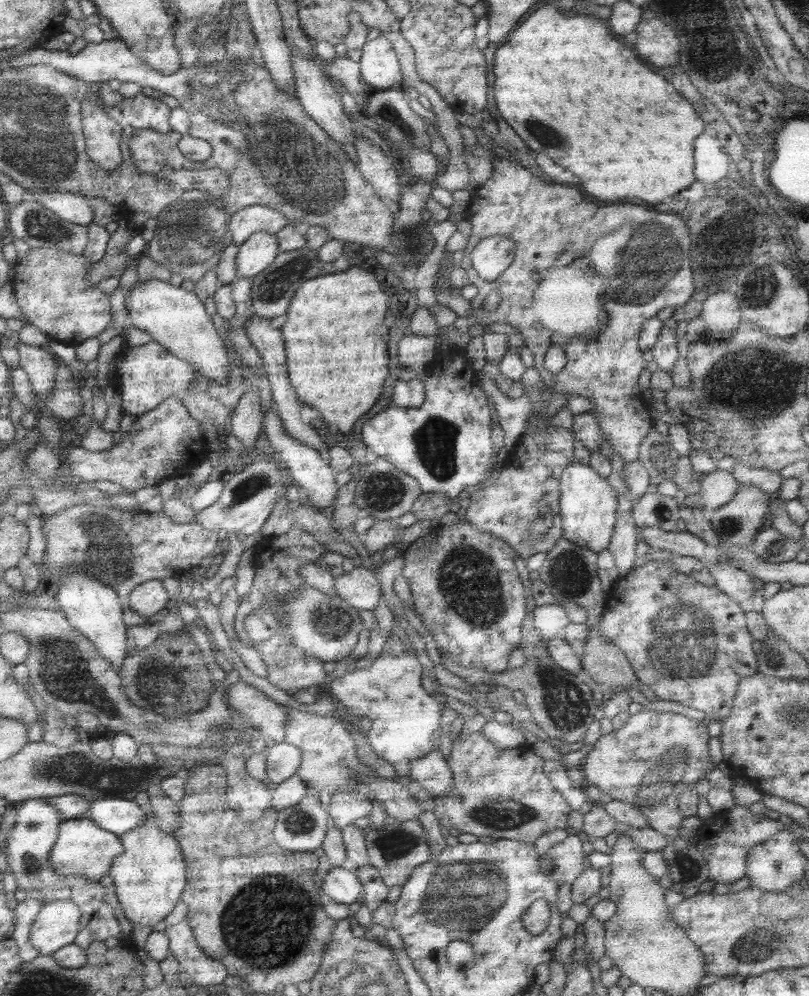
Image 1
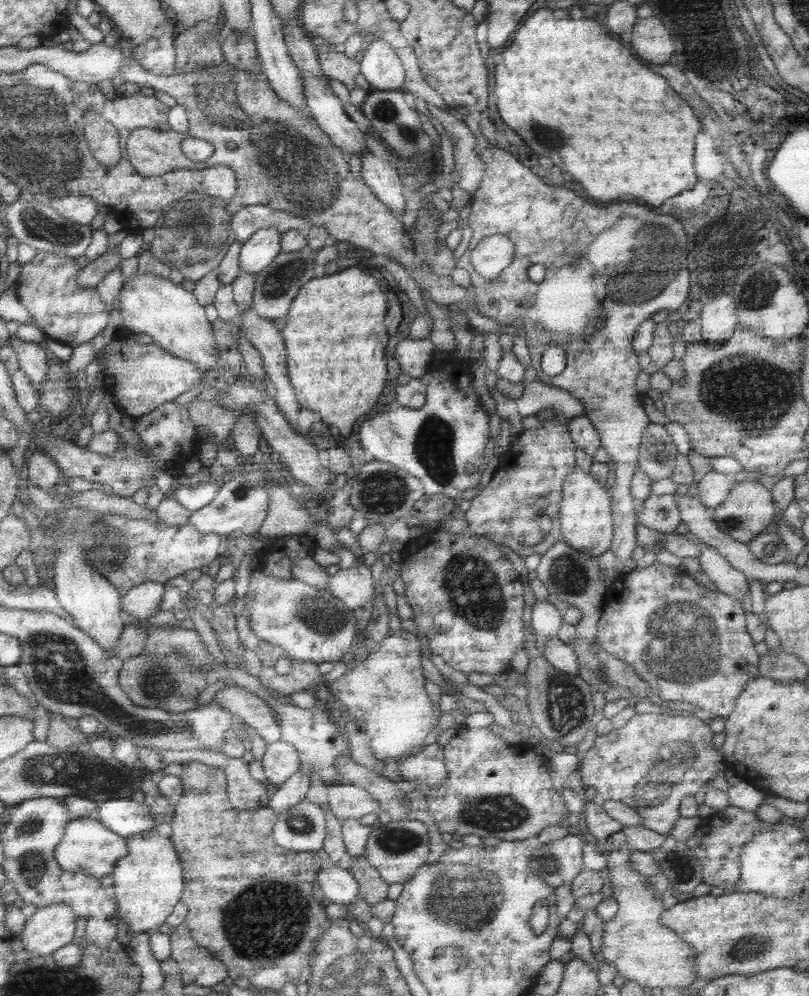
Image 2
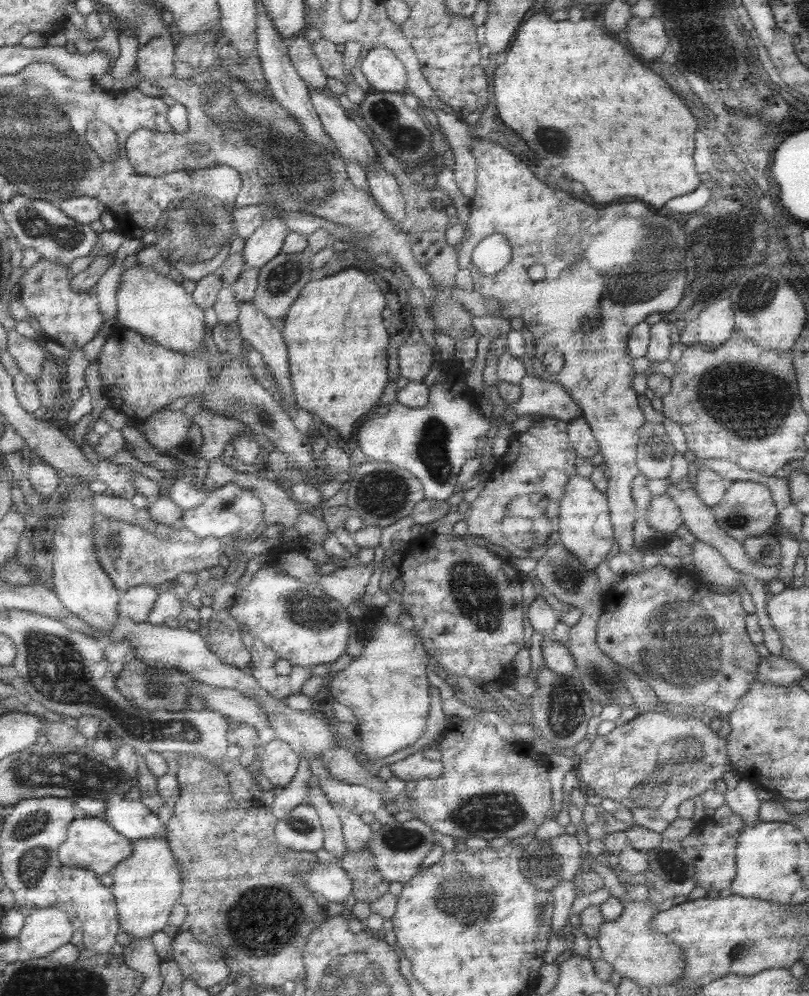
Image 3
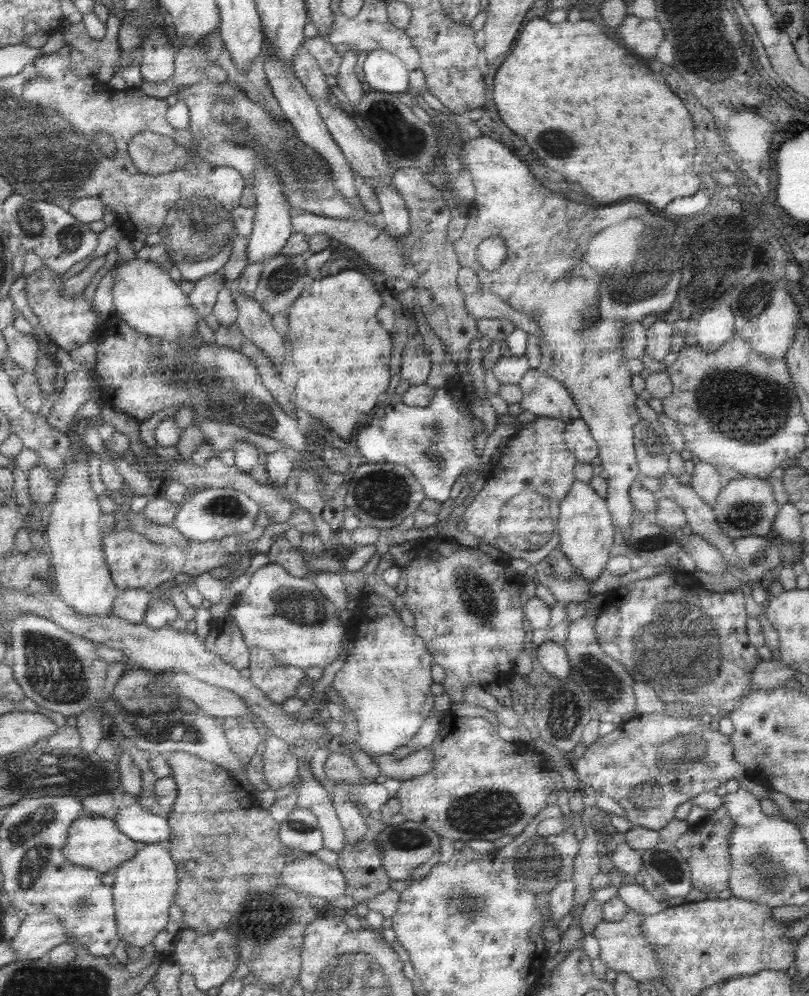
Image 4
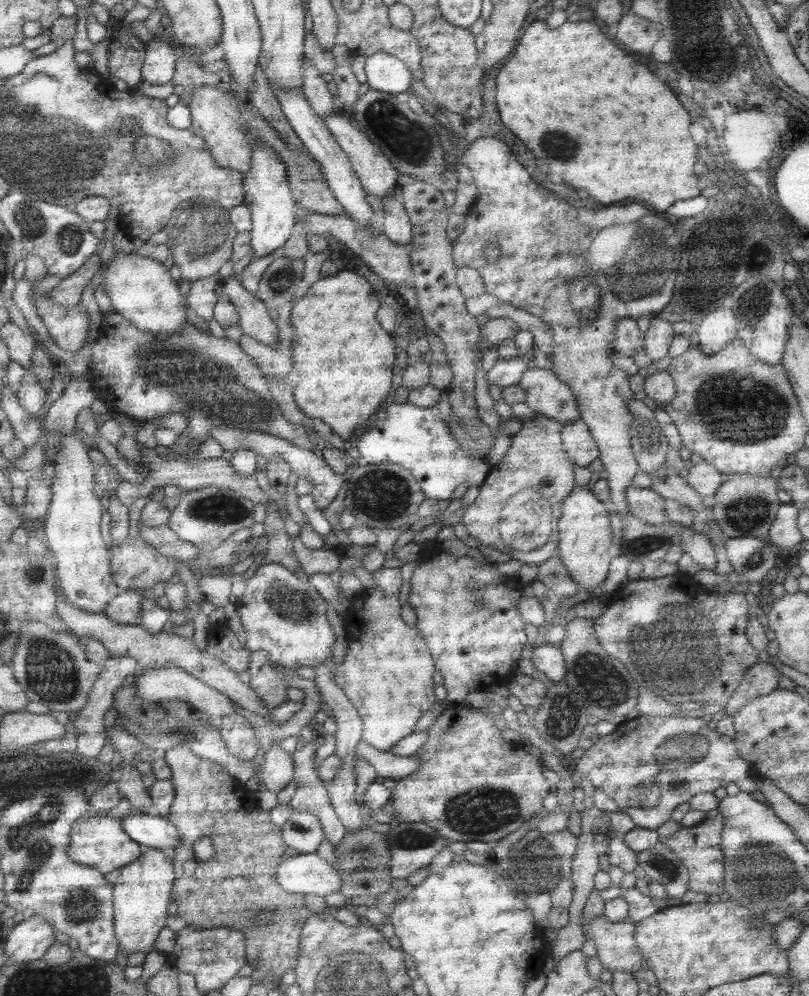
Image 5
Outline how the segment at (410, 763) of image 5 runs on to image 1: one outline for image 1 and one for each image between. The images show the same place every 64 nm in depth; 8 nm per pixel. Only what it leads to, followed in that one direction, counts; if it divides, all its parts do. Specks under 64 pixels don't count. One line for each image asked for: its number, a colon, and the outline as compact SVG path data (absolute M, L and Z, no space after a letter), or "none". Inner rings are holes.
1: M439 748L431 750L429 754L413 760L409 764L409 778L413 784L419 784L433 798L447 796L453 784L453 774L443 760Z
2: M429 744L415 756L405 758L401 764L397 764L397 770L403 782L411 782L417 788L439 788L447 778L443 748Z
3: M431 740L429 746L421 748L415 754L409 754L403 760L397 760L395 764L391 764L391 772L393 778L403 780L403 782L419 782L419 780L437 780L443 772L441 766L441 756L439 756L439 748L437 748L437 740Z
4: M421 748L401 760L393 760L391 754L383 754L383 756L373 758L373 762L379 766L381 776L393 778L397 782L405 782L405 780L423 776L423 774L431 772L435 766L435 758L429 752L429 748Z

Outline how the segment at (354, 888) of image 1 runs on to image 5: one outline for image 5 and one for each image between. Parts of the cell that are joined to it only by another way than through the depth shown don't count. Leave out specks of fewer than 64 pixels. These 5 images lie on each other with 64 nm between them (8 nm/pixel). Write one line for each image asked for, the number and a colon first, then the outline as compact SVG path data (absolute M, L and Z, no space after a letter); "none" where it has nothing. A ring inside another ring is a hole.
2: M329 864L321 866L321 870L317 872L317 882L325 900L333 904L351 906L359 892L355 876L349 870L343 870L341 866L329 866Z
3: M315 864L307 874L303 874L303 882L309 888L309 892L315 892L323 896L327 902L343 904L353 894L351 876L343 872L341 864Z
4: M309 856L305 860L297 860L281 872L281 880L287 888L297 890L323 900L337 900L345 896L347 882L343 872L337 870L337 866L327 866L315 856Z
5: M299 854L279 864L277 886L289 894L325 898L341 890L341 876L317 854Z

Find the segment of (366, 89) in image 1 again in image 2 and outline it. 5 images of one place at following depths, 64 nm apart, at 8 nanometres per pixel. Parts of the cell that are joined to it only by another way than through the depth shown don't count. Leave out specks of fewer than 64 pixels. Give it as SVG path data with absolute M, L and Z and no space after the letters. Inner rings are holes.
M325 46L323 50L317 52L319 56L319 66L321 66L321 74L327 80L335 80L341 82L343 86L347 86L347 90L355 90L355 76L359 74L359 64L353 62L351 58L347 58L343 52L335 52L333 46Z

